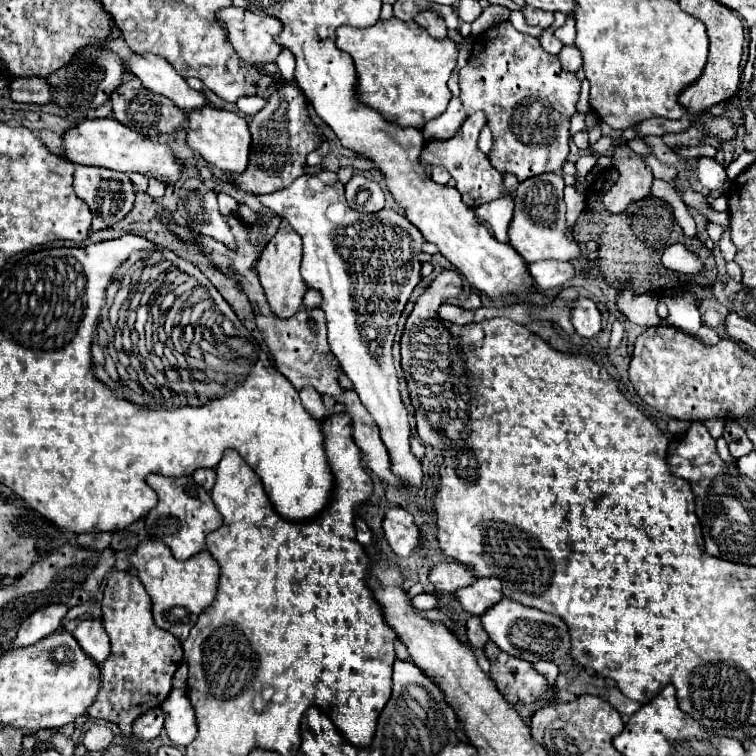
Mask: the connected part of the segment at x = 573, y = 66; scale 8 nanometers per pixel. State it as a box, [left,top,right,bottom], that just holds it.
[558,45,582,73]

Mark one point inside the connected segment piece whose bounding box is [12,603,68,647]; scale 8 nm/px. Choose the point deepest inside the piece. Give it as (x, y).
(41, 623)

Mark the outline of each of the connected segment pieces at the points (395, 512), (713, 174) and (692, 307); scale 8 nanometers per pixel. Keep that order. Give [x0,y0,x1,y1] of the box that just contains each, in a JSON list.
[[382,507,420,557],[694,155,726,191],[660,293,700,335]]

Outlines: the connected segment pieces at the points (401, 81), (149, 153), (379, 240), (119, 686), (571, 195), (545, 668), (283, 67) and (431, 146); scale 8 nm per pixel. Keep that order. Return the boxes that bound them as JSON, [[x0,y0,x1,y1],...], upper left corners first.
[[336,17,458,129],[62,119,182,185],[260,171,424,489],[88,571,182,743],[564,187,584,225],[534,661,558,683],[276,49,294,81],[420,111,508,207]]

